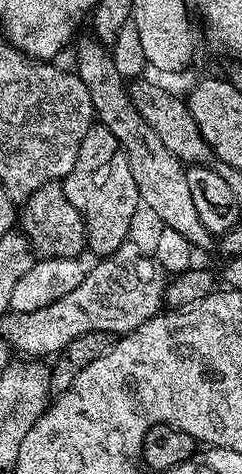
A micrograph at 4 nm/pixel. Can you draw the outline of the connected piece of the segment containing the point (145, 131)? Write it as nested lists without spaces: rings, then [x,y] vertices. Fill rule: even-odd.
[[[87,35],[79,36],[74,49],[74,65],[79,79],[87,85],[88,94],[91,95],[91,106],[96,114],[97,124],[103,125],[122,144],[124,155],[128,159],[128,167],[132,167],[132,179],[136,179],[138,200],[146,205],[162,220],[161,224],[167,229],[176,231],[188,239],[188,243],[195,250],[211,248],[212,235],[204,223],[200,223],[200,215],[196,215],[196,207],[192,204],[192,194],[188,188],[187,166],[160,140],[160,135],[148,127],[148,122],[130,98],[127,82],[116,71],[116,63],[112,63],[109,48],[103,45],[97,37]]]

